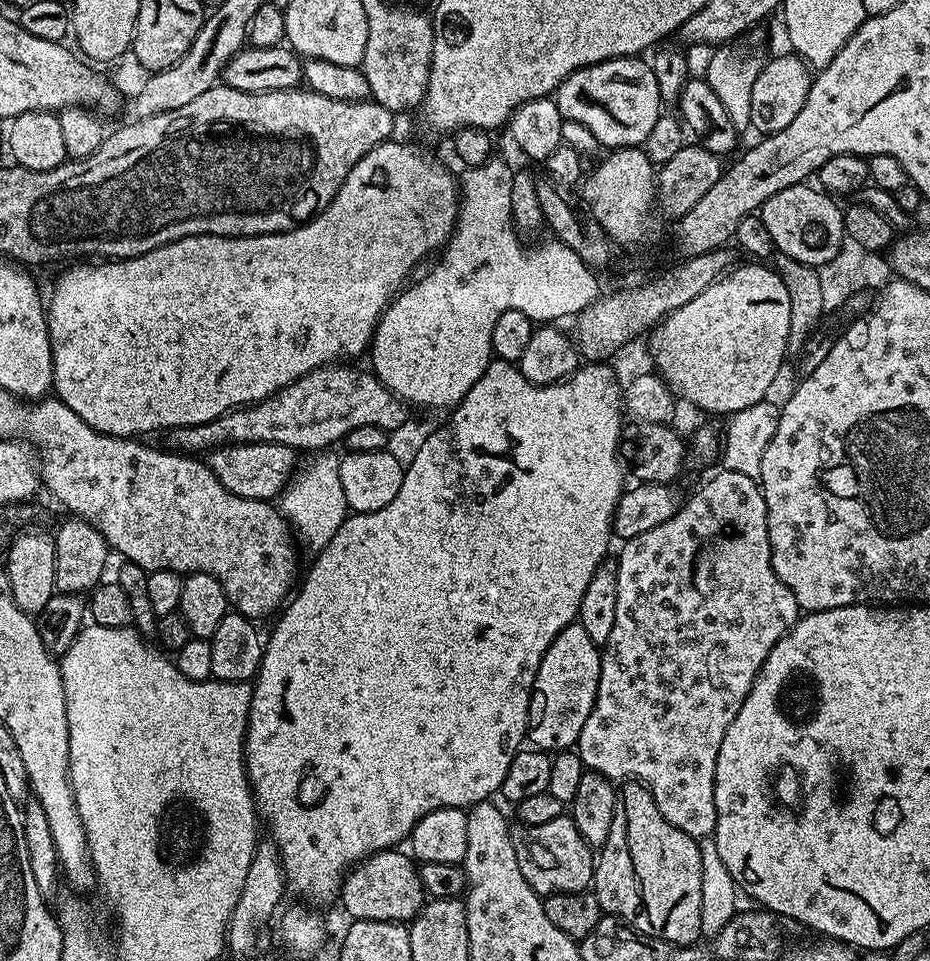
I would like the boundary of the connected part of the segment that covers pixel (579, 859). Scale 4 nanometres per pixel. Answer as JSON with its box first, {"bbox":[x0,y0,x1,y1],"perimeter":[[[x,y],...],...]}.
{"bbox":[512,814,594,898],"perimeter":[[[565,814],[554,818],[554,822],[546,822],[542,826],[516,826],[512,830],[514,850],[518,854],[518,866],[522,870],[522,878],[530,882],[532,889],[541,898],[553,896],[555,892],[583,892],[592,883],[594,871],[594,852],[588,843],[578,834],[578,826],[574,826],[571,815]]]}

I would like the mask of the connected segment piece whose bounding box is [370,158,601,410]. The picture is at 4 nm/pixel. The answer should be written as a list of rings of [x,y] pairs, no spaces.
[[[493,158],[473,168],[465,167],[463,171],[464,173],[459,173],[458,176],[460,217],[456,219],[456,228],[452,232],[452,237],[450,237],[448,243],[444,245],[439,253],[439,256],[441,255],[440,261],[417,284],[409,283],[393,299],[392,303],[380,315],[380,319],[376,321],[376,331],[372,334],[370,345],[370,357],[372,356],[371,371],[377,380],[381,380],[392,393],[408,406],[417,404],[420,408],[444,408],[443,410],[455,408],[463,396],[470,390],[470,386],[474,386],[474,382],[478,382],[478,378],[482,378],[486,366],[492,363],[494,359],[492,350],[494,322],[498,322],[499,316],[506,314],[506,310],[522,310],[522,314],[526,314],[534,322],[560,322],[563,316],[569,316],[569,318],[579,316],[582,309],[595,302],[598,293],[601,291],[600,284],[596,281],[597,273],[593,269],[588,268],[586,262],[582,262],[582,258],[578,258],[578,254],[574,254],[574,250],[570,250],[570,246],[566,246],[561,240],[548,238],[545,244],[540,244],[537,248],[524,249],[524,244],[520,241],[523,240],[521,233],[517,232],[516,225],[512,222],[510,182],[512,181],[513,169],[511,167],[508,168],[506,161]]]

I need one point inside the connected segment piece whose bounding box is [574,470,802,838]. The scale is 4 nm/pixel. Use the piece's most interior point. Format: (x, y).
(699, 608)

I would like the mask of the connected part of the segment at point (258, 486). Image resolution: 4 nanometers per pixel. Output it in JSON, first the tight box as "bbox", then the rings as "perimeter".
{"bbox":[206,442,297,501],"perimeter":[[[254,442],[253,444],[221,444],[207,453],[206,463],[210,471],[230,490],[247,500],[275,501],[288,487],[288,481],[297,471],[297,449],[274,442]]]}

